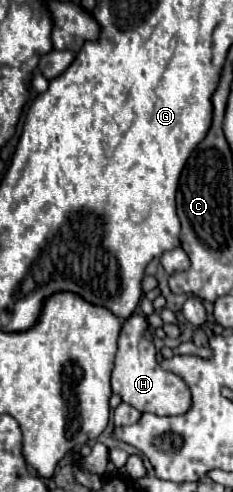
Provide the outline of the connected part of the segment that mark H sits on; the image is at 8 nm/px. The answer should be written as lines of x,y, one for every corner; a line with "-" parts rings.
134,313
130,320
124,322
112,370
112,392
120,394
126,404
138,408
140,412
152,412
158,416
176,416
188,412
192,404
192,394
188,384
180,376
166,372
158,366
156,348
152,340
144,338
144,332
146,332
146,320
142,315

